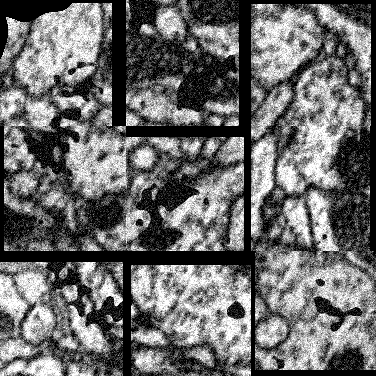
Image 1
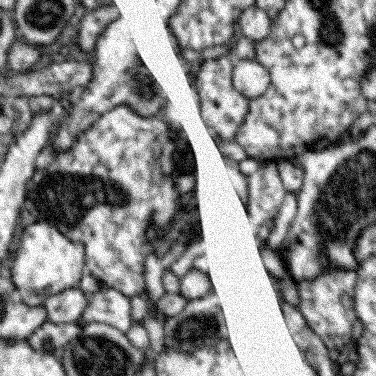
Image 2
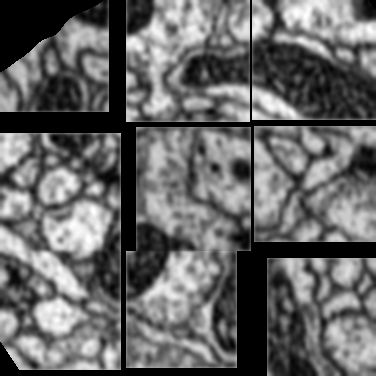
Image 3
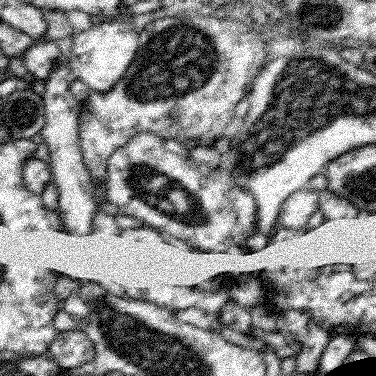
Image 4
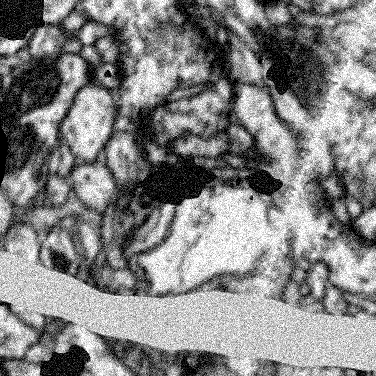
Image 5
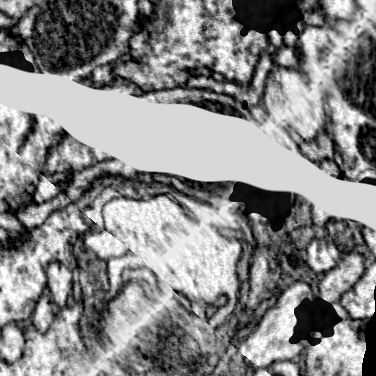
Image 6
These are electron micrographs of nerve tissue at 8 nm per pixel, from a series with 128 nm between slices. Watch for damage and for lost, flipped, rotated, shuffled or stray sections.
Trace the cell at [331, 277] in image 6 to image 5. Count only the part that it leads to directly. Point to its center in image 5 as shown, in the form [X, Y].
[20, 243]

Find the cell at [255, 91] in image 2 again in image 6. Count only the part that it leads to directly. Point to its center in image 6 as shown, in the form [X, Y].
[60, 280]

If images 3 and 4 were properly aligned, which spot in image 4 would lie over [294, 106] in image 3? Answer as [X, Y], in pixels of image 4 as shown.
[169, 321]

